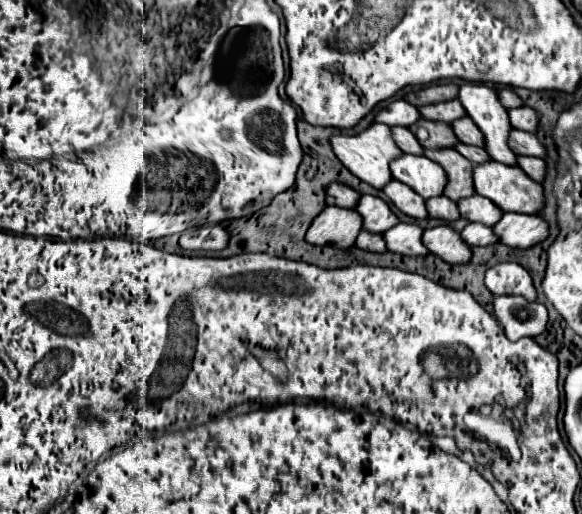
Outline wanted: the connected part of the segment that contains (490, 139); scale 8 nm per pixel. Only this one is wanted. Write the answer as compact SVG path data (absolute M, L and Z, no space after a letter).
M464 82L460 86L458 100L466 108L468 116L482 130L486 138L486 152L506 166L516 166L518 156L510 152L508 146L508 134L512 130L512 124L508 120L508 110L498 100L496 90L486 84Z

